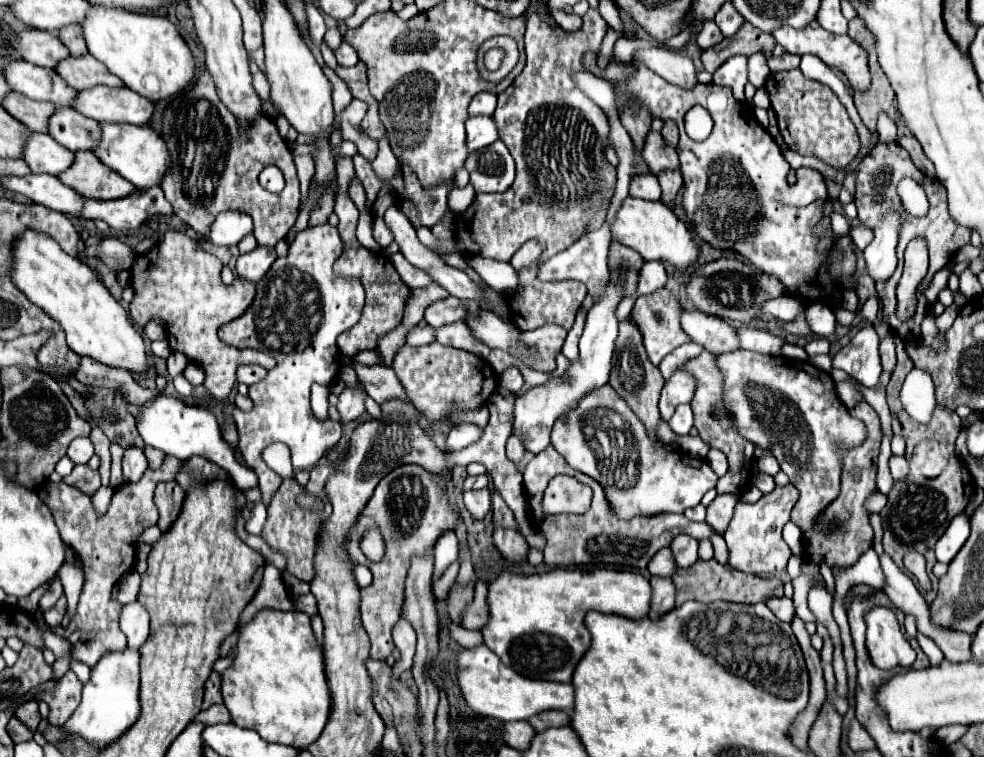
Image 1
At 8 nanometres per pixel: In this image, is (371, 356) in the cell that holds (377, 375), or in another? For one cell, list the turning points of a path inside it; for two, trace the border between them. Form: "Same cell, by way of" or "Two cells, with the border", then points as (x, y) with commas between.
Two cells, with the border (352, 361), (356, 361), (357, 363), (362, 363), (363, 365), (368, 366), (384, 365)

